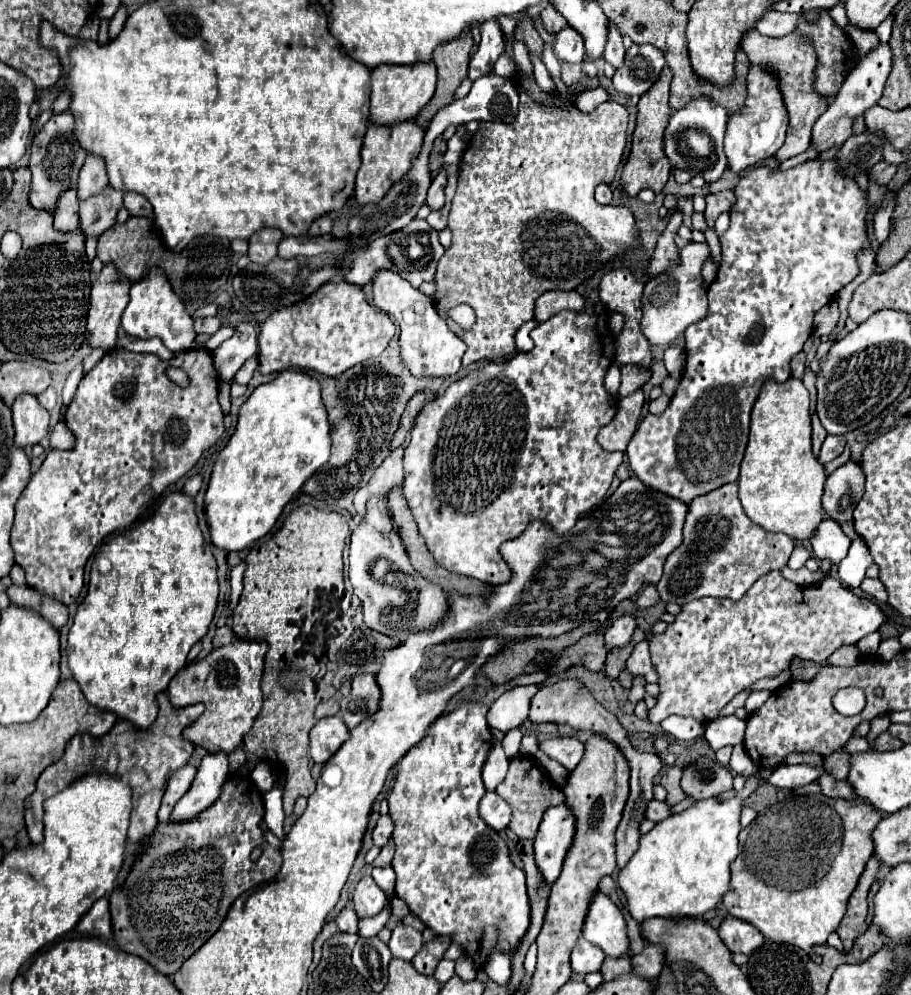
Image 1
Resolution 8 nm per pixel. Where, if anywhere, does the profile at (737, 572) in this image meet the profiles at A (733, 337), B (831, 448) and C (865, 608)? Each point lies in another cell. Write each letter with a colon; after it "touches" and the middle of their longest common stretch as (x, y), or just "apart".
A: touches (711, 491)
B: apart
C: touches (730, 597)

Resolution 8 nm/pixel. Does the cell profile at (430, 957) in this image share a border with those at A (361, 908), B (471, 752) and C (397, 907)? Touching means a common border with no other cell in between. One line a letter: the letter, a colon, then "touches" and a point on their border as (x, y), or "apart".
A: apart
B: touches (445, 937)
C: apart

